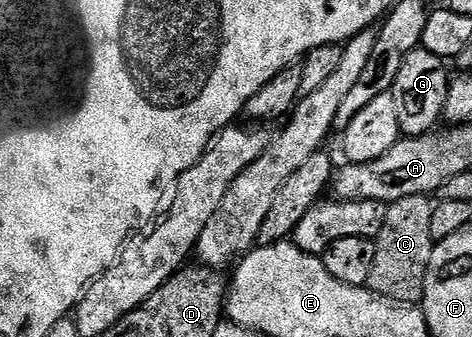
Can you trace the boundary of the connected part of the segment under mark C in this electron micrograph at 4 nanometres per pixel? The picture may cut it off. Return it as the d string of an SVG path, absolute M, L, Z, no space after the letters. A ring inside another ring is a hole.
M411 196L388 204L386 226L374 238L374 270L370 270L367 287L379 296L403 304L419 305L424 298L424 279L430 266L434 241L430 234L430 218L434 218L434 204L427 196Z

